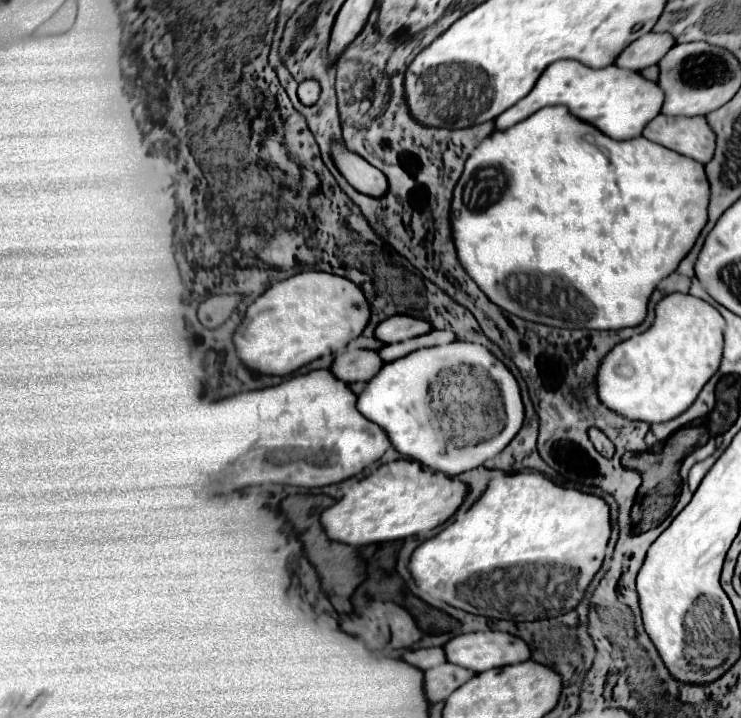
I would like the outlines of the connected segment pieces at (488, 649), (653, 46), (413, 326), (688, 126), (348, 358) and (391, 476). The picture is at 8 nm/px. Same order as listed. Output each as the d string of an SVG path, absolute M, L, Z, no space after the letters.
M478 631L458 635L444 645L450 663L482 673L494 667L506 667L530 659L530 647L504 631Z
M648 33L642 35L642 39L636 39L622 51L622 55L616 59L614 65L622 69L642 71L650 65L656 65L672 47L676 45L676 39L668 33Z
M394 315L376 327L376 337L390 345L390 343L398 343L398 341L406 341L406 339L430 333L430 331L432 331L430 321L408 317L408 315Z
M658 115L646 125L642 135L704 165L714 157L716 149L716 135L710 129L706 117L700 115L698 117Z
M354 349L354 351L346 351L338 355L330 371L342 381L354 383L354 381L370 381L374 375L378 375L382 365L384 361L378 351Z
M398 459L358 481L336 505L322 513L322 523L330 539L348 545L396 541L446 523L460 509L466 495L468 487L460 477L426 469L412 459Z

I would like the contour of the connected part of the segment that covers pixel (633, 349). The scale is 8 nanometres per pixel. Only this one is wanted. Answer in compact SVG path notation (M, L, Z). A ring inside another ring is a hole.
M670 293L656 307L652 327L622 341L602 361L598 397L626 419L662 423L684 413L718 371L724 349L724 317L690 293Z

